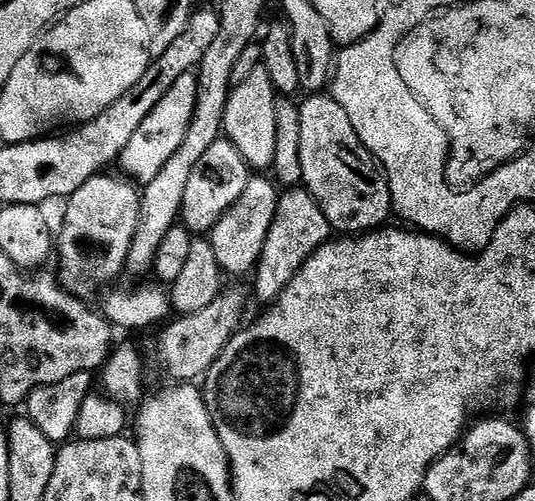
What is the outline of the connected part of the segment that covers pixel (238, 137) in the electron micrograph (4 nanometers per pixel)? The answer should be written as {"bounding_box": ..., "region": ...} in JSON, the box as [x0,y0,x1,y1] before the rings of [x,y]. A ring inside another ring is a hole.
{"bounding_box":[224,67,278,171],"region":[[[259,67],[244,79],[244,83],[233,86],[230,98],[224,111],[225,140],[231,141],[246,160],[246,164],[254,171],[266,171],[274,164],[276,155],[276,103],[278,97],[274,92],[272,79],[268,79],[268,71]]]}

